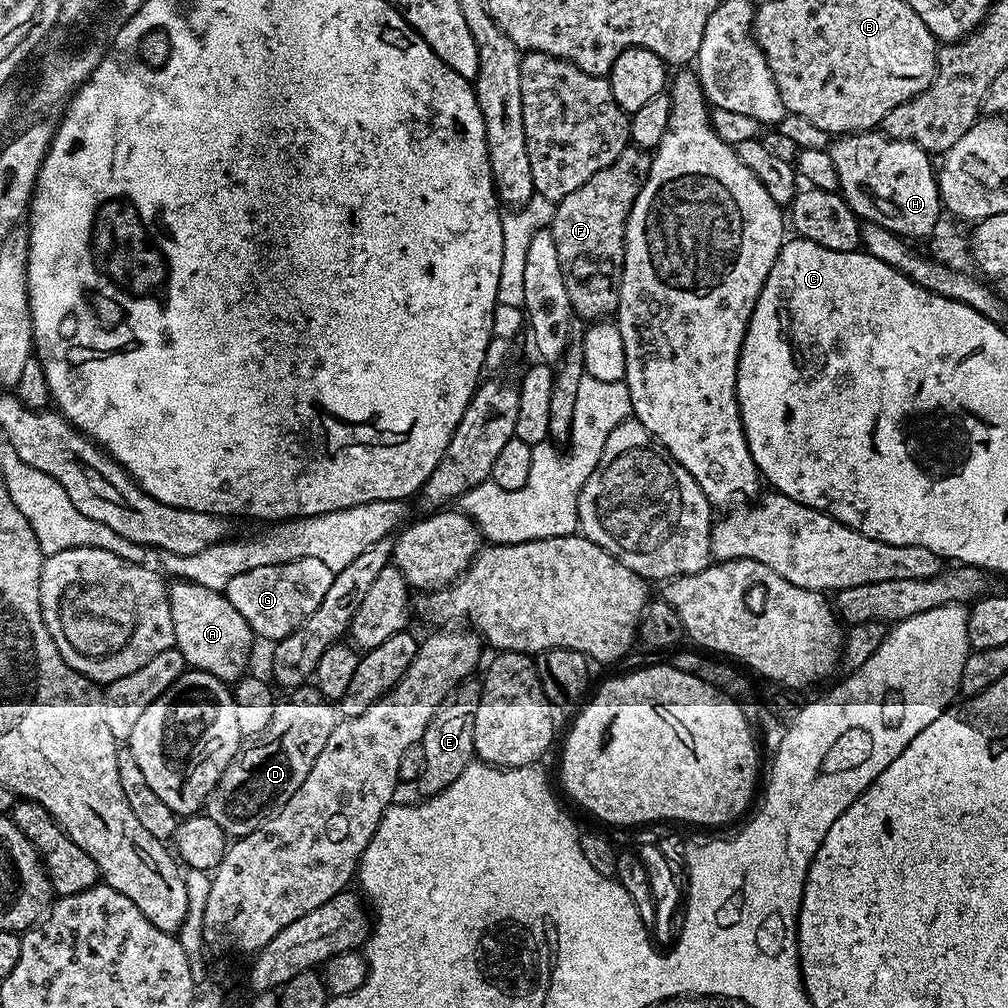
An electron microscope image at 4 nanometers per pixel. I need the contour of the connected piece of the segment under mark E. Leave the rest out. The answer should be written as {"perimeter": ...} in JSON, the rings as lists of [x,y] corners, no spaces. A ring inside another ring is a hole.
{"perimeter":[[[469,678],[456,689],[454,695],[445,700],[434,714],[430,726],[426,726],[426,734],[421,740],[423,746],[423,769],[415,781],[414,788],[418,796],[428,799],[441,793],[450,783],[473,763],[474,752],[474,714],[478,714],[481,681]]]}

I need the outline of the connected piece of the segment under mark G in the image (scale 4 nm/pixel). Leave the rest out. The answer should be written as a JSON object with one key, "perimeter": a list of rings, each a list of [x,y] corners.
{"perimeter":[[[298,558],[278,566],[258,566],[258,570],[246,570],[246,574],[230,578],[226,595],[257,637],[265,636],[269,642],[277,642],[314,614],[330,587],[333,575],[330,566],[318,562],[318,558]]]}

